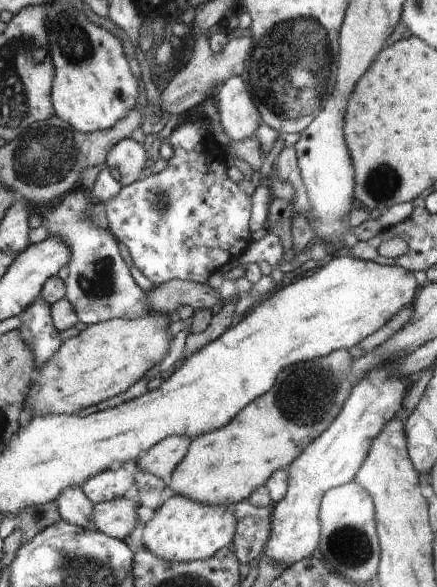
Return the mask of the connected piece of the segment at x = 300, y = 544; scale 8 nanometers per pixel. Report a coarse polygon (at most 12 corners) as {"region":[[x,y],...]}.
{"region":[[382,366],[287,469],[262,556],[316,554],[329,489],[354,482],[401,409],[405,381]]}

